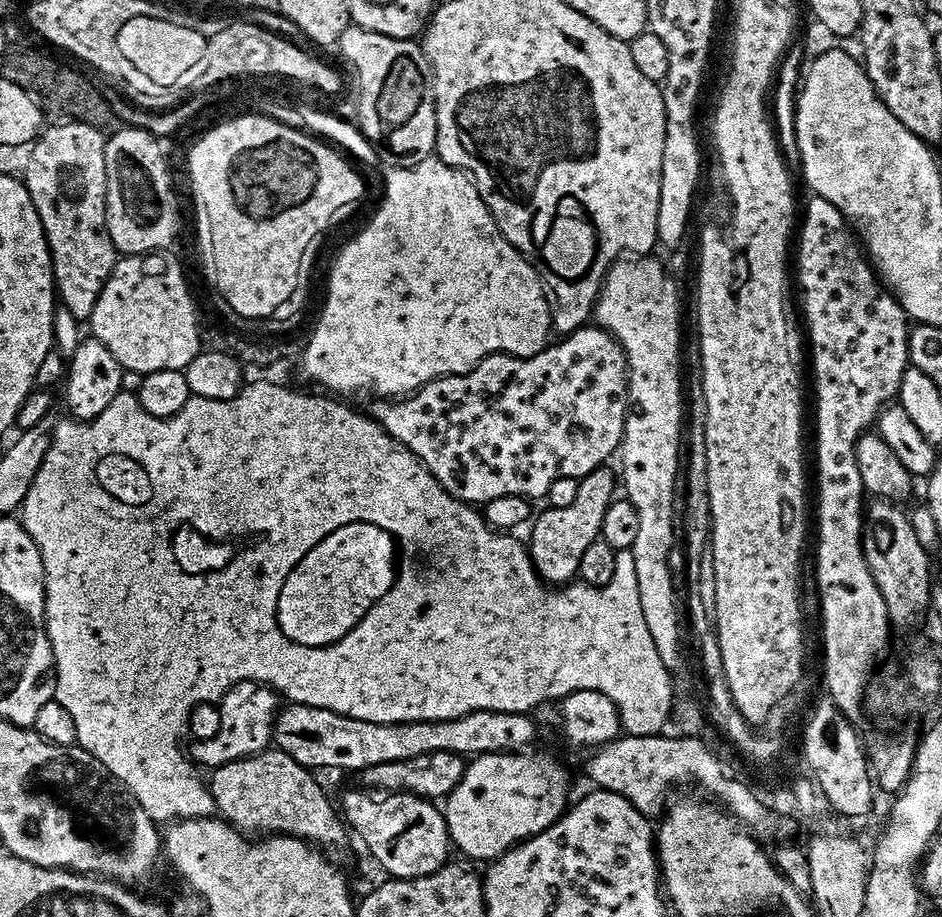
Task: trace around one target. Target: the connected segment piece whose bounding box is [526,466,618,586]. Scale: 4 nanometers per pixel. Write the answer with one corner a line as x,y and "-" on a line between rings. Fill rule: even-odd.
601,466
590,474
579,477
577,498
570,503
570,506
562,509
545,507
545,512
531,521
532,541
529,539
526,547
532,557
536,573
549,585
564,586
577,579
579,559
582,558
586,548
598,539
602,518
606,518
606,510
617,495
618,476
615,471
613,472
608,466

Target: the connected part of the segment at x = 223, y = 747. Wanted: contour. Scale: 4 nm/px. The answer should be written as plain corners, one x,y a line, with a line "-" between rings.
243,680
235,684
219,701
222,726
214,738
197,740
190,748
190,756
201,769
211,770
226,762
241,760
265,751
273,743
276,714
282,707
281,697
276,689
257,680

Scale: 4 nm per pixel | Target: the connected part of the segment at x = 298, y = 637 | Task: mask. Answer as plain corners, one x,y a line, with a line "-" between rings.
350,522
322,538
290,570
278,594
276,620
286,638
302,646
333,644
372,616
372,608
392,592
400,572
408,572
408,544
400,544
382,526

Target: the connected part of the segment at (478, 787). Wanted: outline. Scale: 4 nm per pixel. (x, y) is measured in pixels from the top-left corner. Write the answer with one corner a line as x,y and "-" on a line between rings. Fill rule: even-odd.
537,750
518,752
483,752
465,767
458,786
442,804
444,820
448,824
451,843
468,856
491,862
504,855
517,842
538,835
564,815
569,807
568,772
552,756

